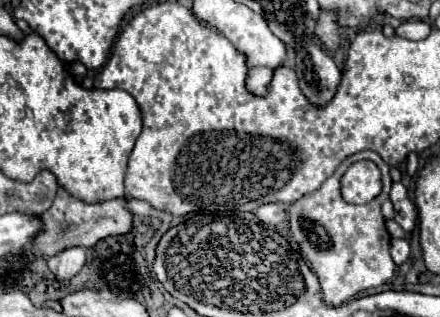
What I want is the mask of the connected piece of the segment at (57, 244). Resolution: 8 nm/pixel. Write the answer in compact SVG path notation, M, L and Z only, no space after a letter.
M59 187L55 203L43 215L43 223L45 223L45 231L39 233L39 237L35 239L37 253L35 255L29 253L27 255L29 261L33 257L39 257L41 253L51 257L67 247L93 247L97 241L101 241L109 235L125 235L131 231L133 219L131 219L129 209L125 207L125 199L111 199L111 201L103 201L103 203L85 203L85 201L69 195L63 187Z

